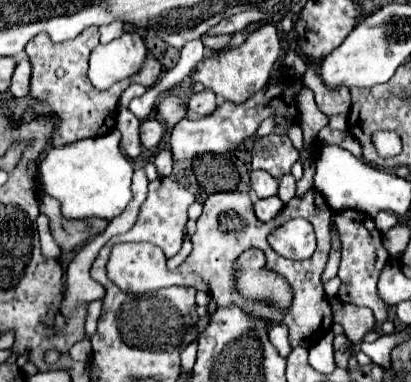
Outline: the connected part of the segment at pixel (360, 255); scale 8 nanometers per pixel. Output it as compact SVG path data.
M343 210L337 212L335 218L335 228L339 232L341 238L341 262L339 262L339 278L341 278L341 288L337 298L341 302L349 302L355 306L367 306L373 310L377 326L383 324L387 320L387 306L379 300L377 294L377 280L379 280L379 272L383 270L383 266L389 260L387 250L383 248L383 236L379 230L375 230L375 222L363 214L363 212L355 212L355 210Z

